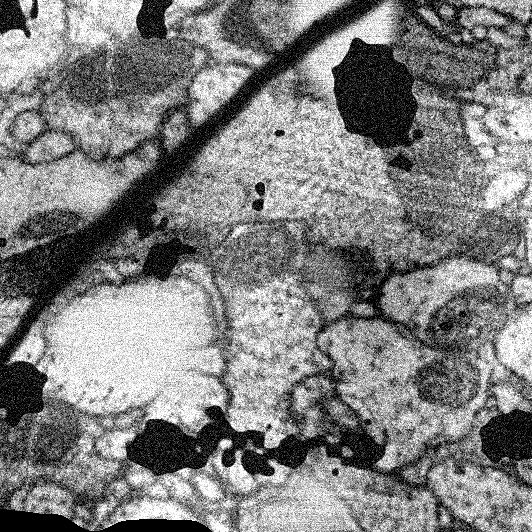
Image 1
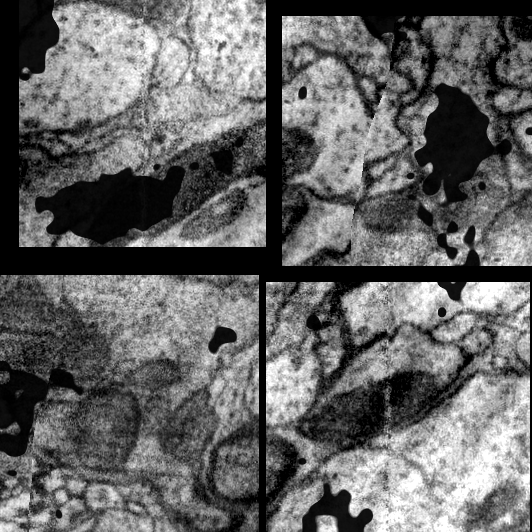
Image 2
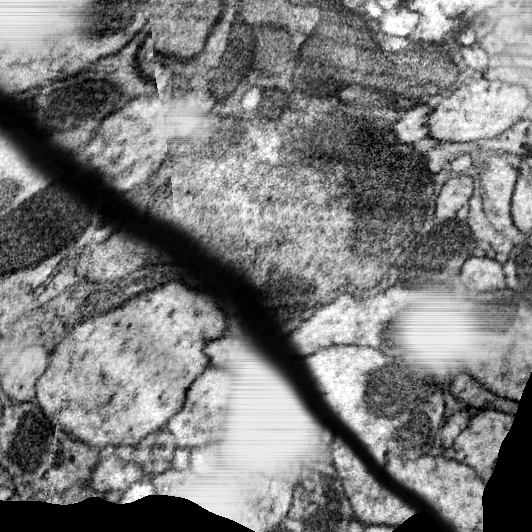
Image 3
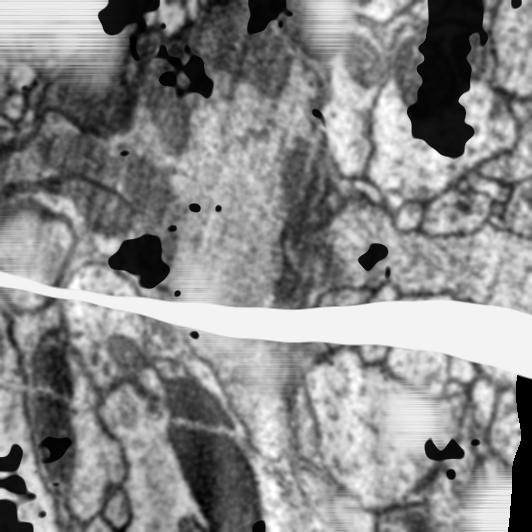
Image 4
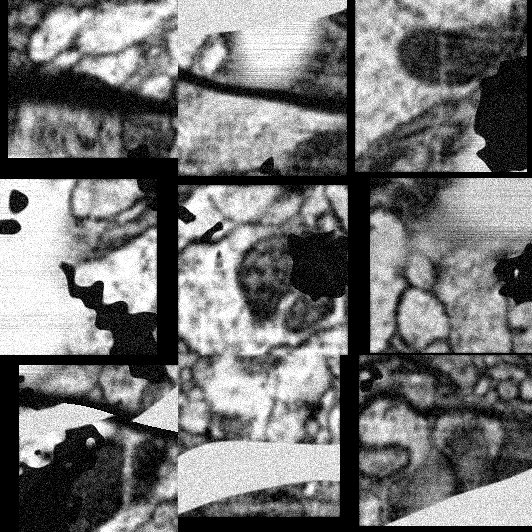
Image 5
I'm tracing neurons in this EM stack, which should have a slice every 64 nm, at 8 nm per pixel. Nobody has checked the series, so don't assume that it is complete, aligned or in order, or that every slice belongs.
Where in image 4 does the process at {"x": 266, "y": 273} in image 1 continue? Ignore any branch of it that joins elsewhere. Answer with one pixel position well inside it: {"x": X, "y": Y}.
{"x": 507, "y": 274}

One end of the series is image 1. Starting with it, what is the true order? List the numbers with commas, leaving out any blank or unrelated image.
1, 2, 3, 4, 5

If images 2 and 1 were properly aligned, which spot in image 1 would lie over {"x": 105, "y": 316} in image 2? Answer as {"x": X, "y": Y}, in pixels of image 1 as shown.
{"x": 346, "y": 158}

